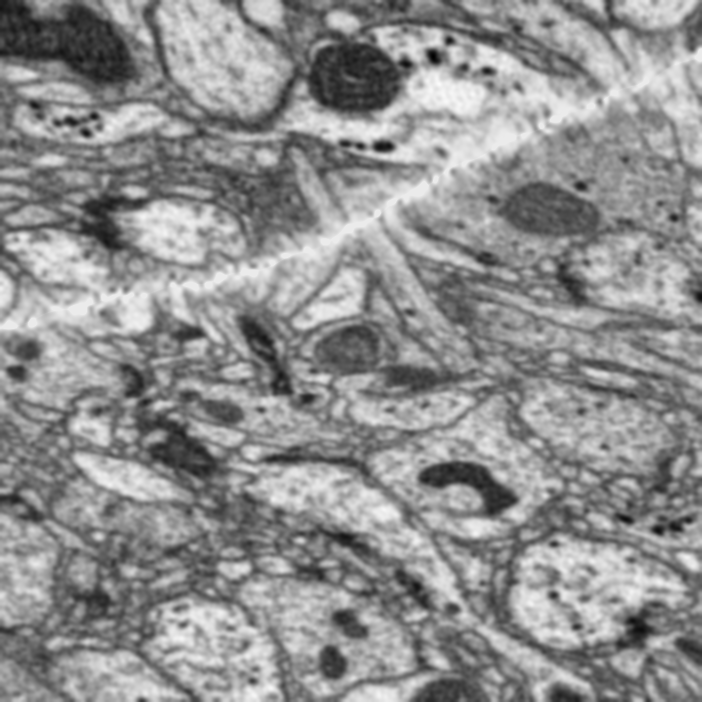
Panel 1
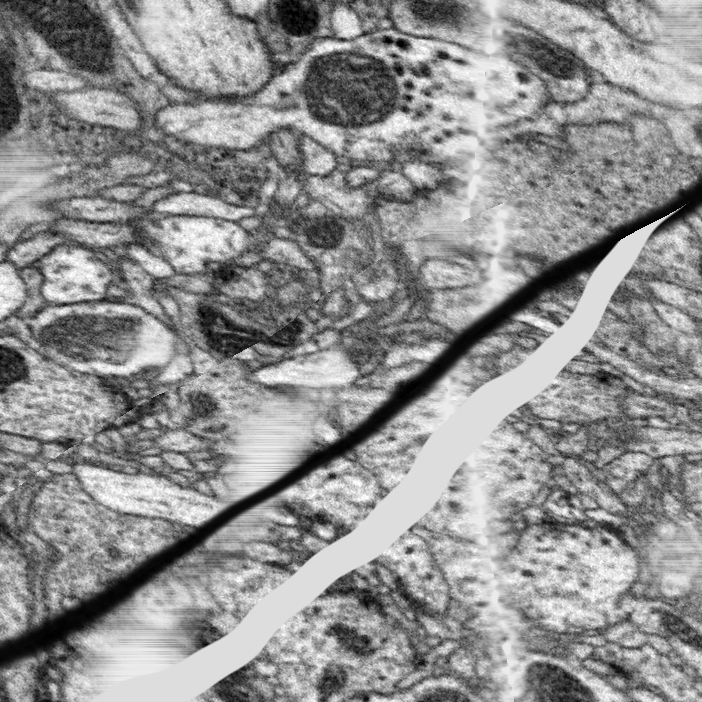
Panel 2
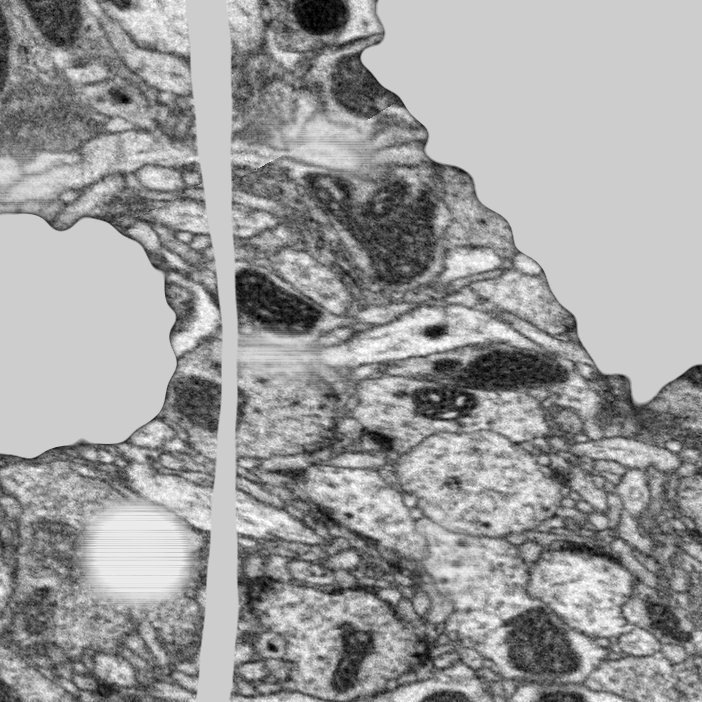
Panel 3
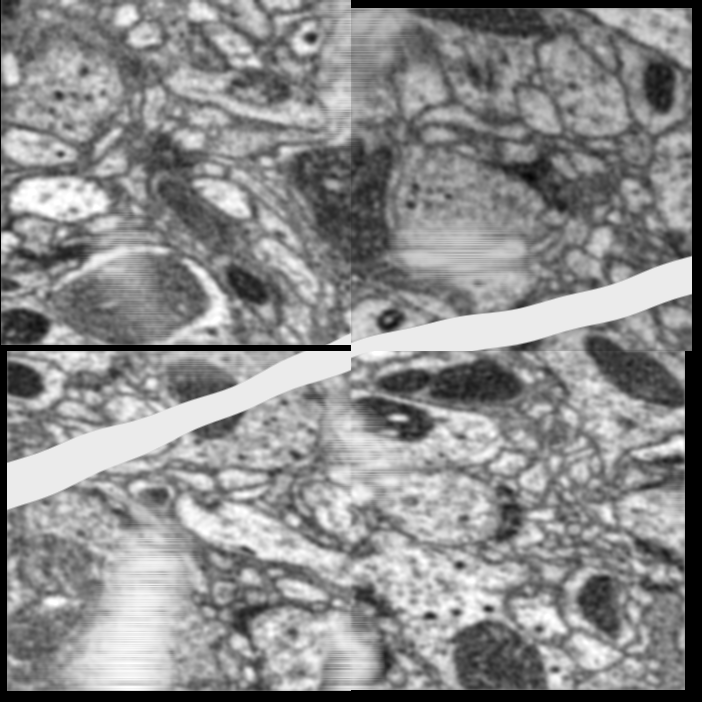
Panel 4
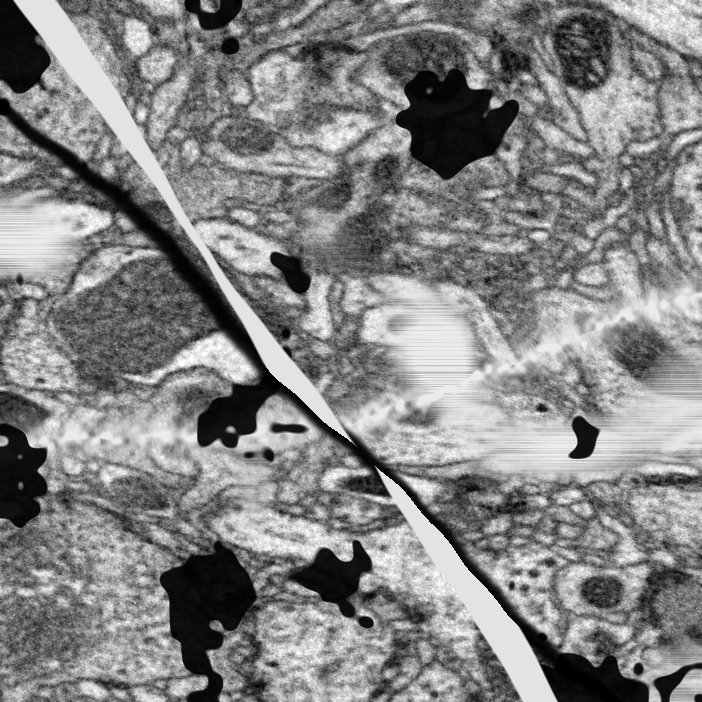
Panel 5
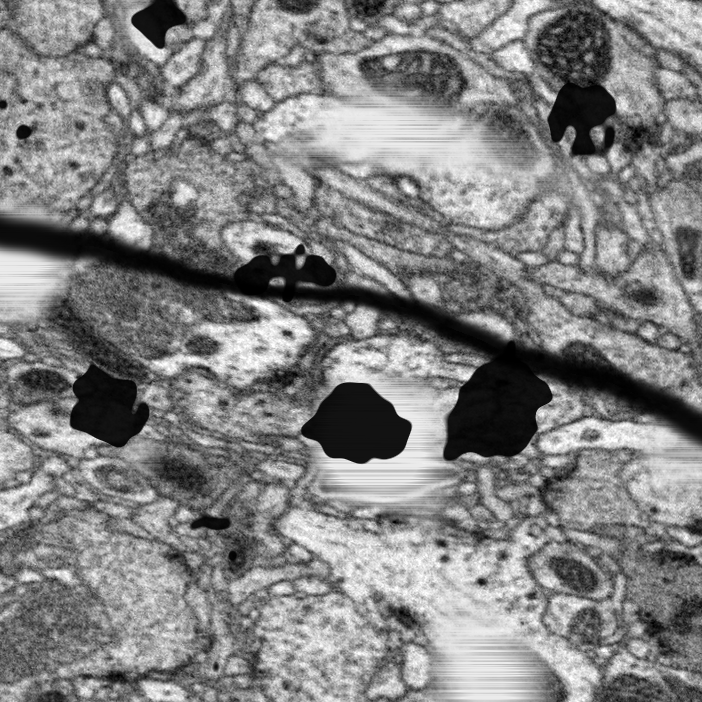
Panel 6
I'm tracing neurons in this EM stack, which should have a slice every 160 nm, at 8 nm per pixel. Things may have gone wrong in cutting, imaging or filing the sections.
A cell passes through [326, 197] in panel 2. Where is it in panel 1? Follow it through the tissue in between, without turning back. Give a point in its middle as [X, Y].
[360, 192]

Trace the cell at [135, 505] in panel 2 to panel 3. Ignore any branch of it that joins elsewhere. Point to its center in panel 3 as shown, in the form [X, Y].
[205, 509]

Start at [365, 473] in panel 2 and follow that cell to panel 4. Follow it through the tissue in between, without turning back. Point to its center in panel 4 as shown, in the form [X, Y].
[338, 510]

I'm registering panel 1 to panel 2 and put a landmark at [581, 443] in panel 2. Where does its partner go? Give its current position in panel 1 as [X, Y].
[592, 466]

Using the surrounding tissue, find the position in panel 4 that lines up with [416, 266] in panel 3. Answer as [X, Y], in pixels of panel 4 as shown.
[366, 264]

